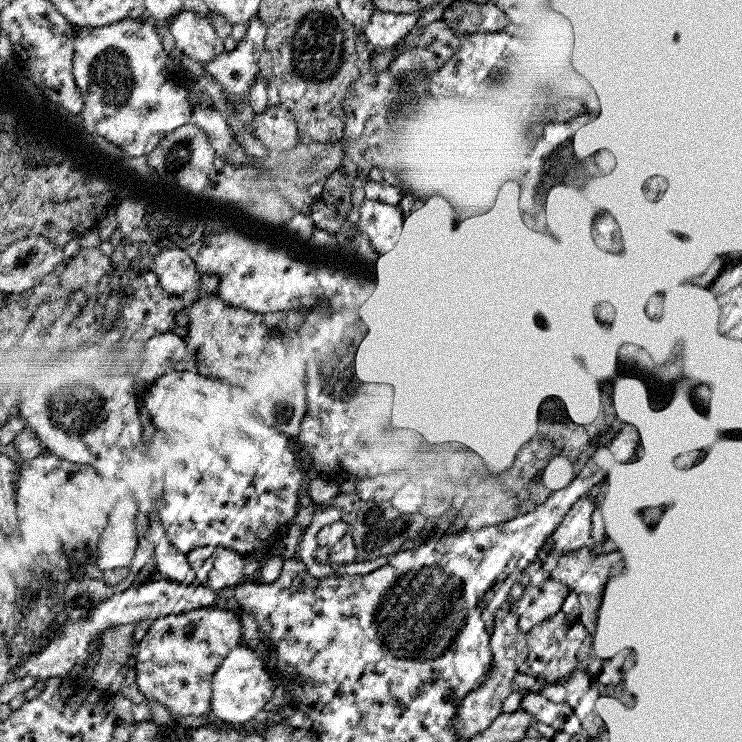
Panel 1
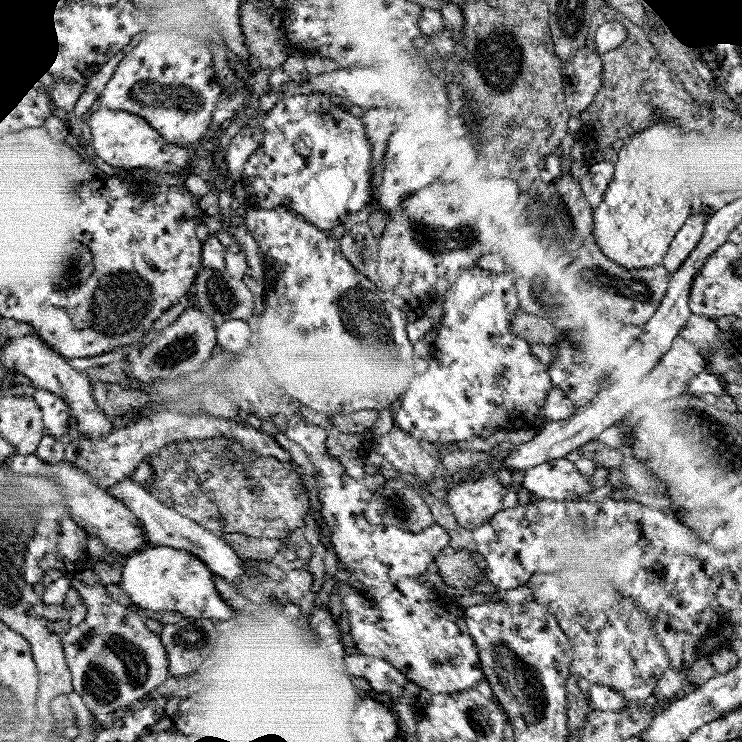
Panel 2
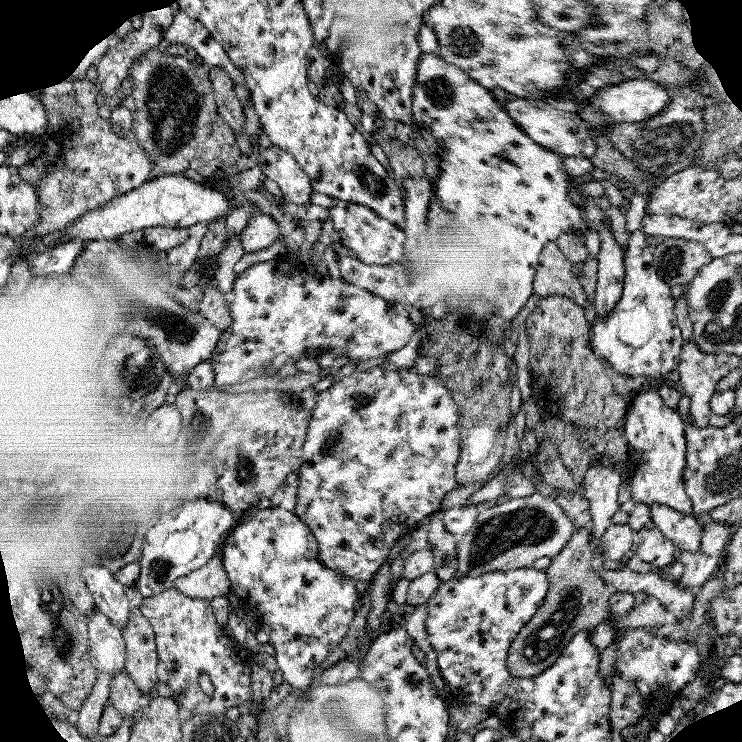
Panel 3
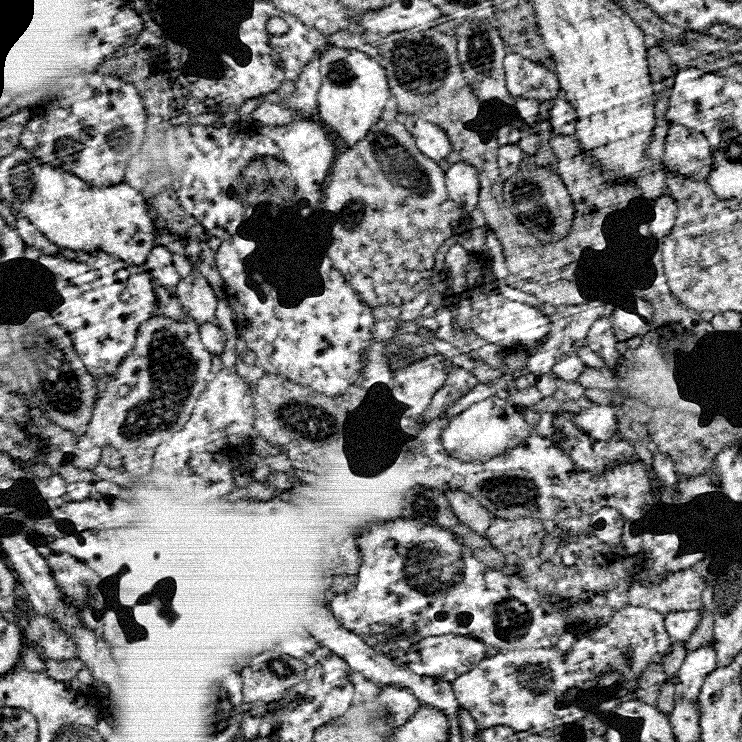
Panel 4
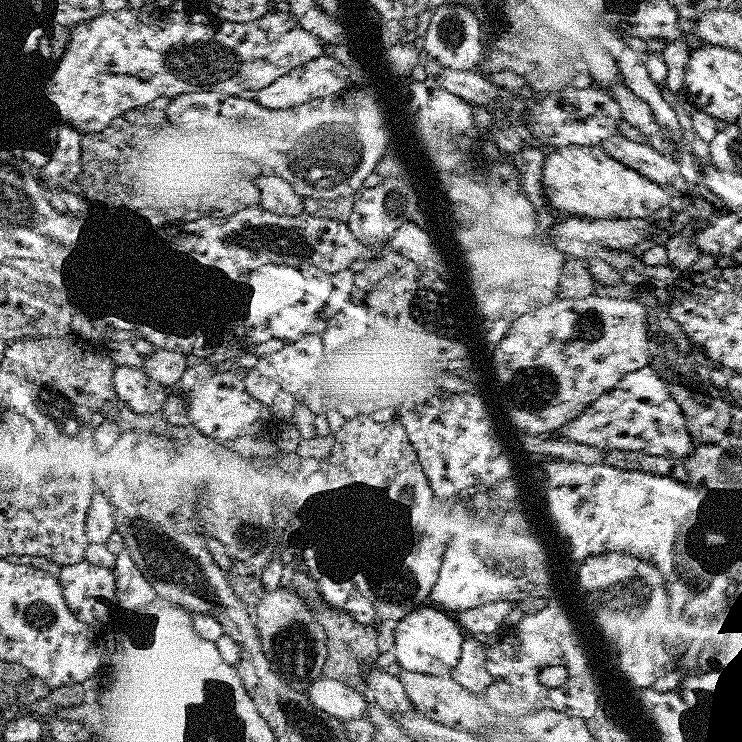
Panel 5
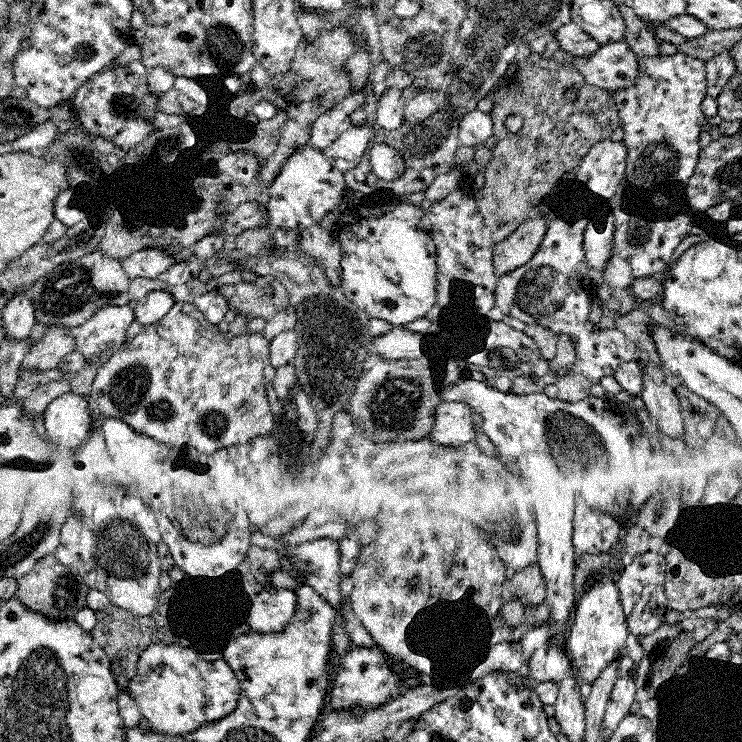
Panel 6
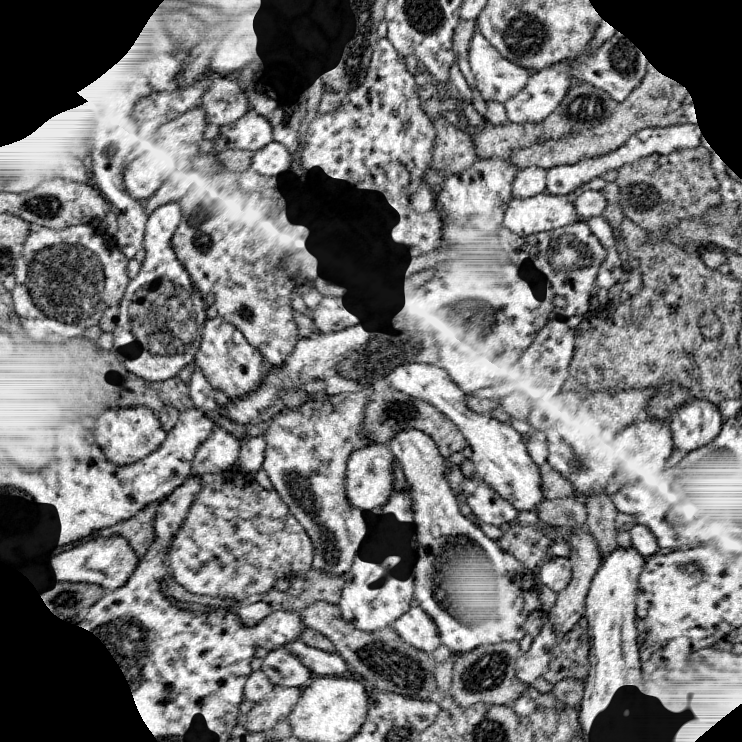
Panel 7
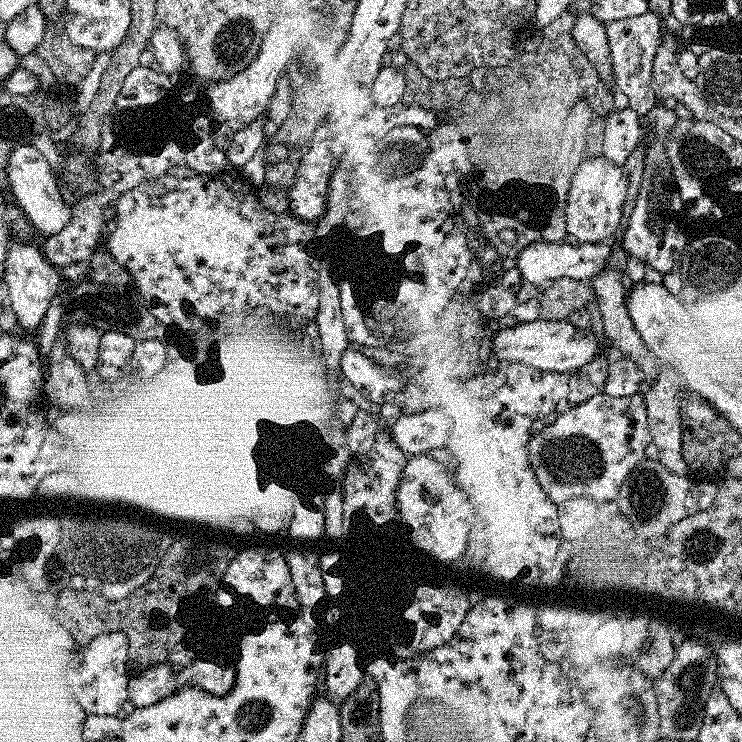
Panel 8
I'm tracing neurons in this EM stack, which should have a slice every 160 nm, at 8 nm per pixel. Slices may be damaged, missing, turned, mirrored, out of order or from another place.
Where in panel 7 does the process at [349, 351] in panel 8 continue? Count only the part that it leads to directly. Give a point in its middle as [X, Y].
[502, 461]

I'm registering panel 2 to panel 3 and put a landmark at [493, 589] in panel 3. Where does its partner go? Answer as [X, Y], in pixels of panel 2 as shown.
[152, 286]

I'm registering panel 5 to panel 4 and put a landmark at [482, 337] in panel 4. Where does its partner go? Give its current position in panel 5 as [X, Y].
[280, 393]

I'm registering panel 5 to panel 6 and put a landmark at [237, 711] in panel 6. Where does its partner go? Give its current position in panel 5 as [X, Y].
[650, 555]

